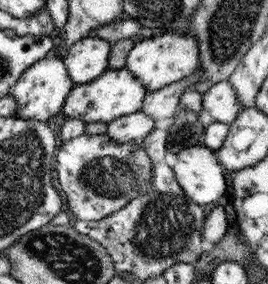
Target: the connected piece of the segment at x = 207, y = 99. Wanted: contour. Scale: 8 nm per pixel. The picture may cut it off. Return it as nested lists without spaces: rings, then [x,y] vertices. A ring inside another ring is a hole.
[[[228,79],[216,83],[202,94],[202,109],[207,111],[216,122],[230,124],[242,110],[238,90]]]

